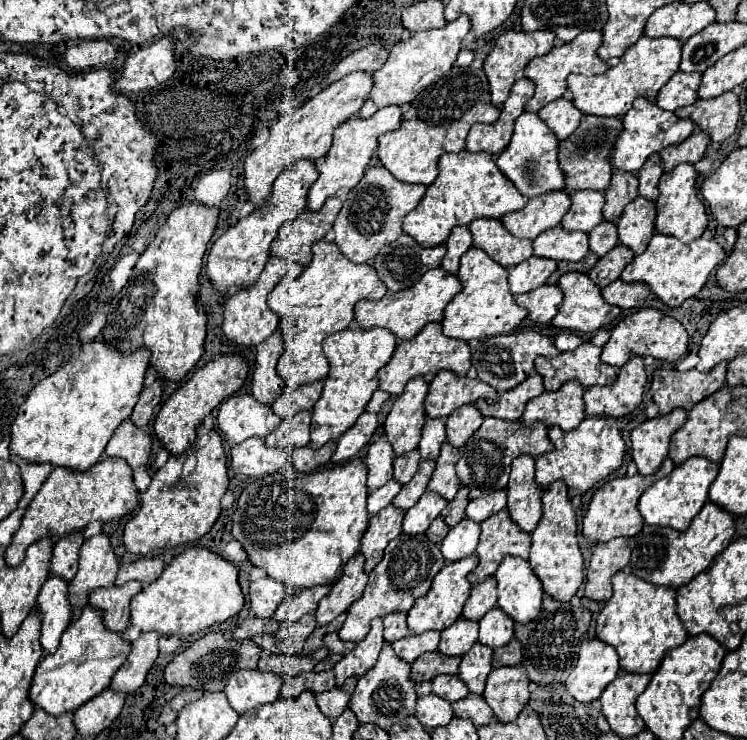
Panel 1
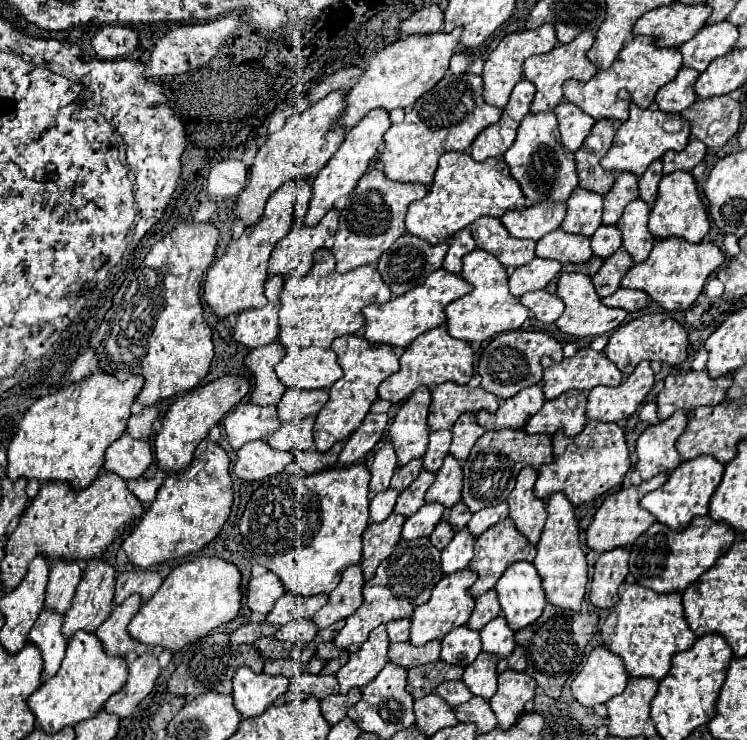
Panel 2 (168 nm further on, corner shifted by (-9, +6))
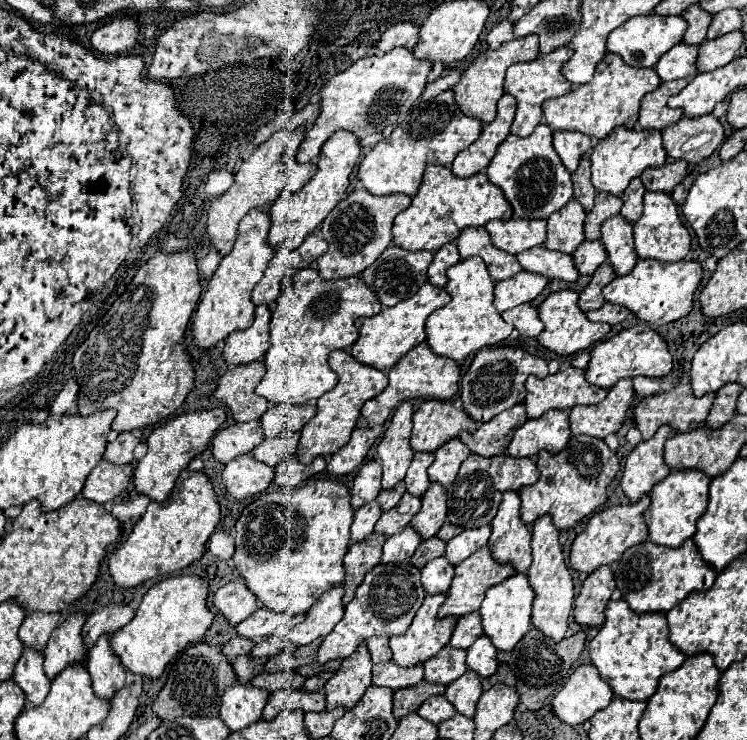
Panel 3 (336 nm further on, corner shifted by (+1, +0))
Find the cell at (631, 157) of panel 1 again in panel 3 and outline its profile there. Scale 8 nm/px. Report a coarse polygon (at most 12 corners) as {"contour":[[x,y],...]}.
{"contour":[[620,126],[590,154],[596,190],[662,166],[660,130]]}

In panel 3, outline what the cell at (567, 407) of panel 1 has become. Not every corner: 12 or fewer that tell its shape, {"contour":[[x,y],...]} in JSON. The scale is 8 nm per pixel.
{"contour":[[566,410],[530,418],[506,452],[530,458],[560,452],[570,440]]}

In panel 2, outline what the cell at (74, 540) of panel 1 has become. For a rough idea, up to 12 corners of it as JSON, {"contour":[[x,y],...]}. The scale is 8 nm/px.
{"contour":[[66,560],[50,566],[44,608],[66,614],[82,570]]}

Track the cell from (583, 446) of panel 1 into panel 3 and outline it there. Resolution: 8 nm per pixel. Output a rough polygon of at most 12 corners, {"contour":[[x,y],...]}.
{"contour":[[602,438],[538,452],[520,516],[570,530],[606,502],[620,470]]}

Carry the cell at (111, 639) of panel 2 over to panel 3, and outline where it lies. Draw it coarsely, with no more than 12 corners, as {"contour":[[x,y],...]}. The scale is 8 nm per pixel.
{"contour":[[102,634],[88,654],[96,696],[112,698],[126,668]]}

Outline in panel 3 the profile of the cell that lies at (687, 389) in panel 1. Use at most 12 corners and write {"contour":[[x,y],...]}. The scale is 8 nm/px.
{"contour":[[690,384],[648,396],[634,410],[644,440],[662,424],[700,426],[714,396]]}

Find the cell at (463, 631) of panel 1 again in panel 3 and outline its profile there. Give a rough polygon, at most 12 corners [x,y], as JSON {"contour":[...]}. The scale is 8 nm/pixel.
{"contour":[[444,646],[424,680],[448,686],[468,670],[466,650]]}

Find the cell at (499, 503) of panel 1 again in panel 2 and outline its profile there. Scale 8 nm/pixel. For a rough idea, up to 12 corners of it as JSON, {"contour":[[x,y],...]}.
{"contour":[[508,504],[476,512],[466,528],[478,538],[508,518]]}

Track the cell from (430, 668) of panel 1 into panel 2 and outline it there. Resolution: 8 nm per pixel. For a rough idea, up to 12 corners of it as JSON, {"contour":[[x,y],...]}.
{"contour":[[438,660],[408,670],[414,700],[446,680],[460,680],[464,668]]}

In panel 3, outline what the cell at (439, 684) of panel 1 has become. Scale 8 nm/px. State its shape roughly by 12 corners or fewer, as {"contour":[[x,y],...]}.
{"contour":[[430,696],[418,714],[434,724],[448,720],[456,708],[446,696]]}

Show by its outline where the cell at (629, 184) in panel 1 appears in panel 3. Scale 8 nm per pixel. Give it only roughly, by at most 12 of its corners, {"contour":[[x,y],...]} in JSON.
{"contour":[[598,192],[586,216],[586,240],[598,240],[602,222],[622,208],[622,198]]}

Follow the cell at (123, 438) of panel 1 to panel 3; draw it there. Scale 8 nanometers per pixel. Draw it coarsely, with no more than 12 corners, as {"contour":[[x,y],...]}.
{"contour":[[102,458],[88,474],[82,496],[98,504],[124,492],[124,466]]}

